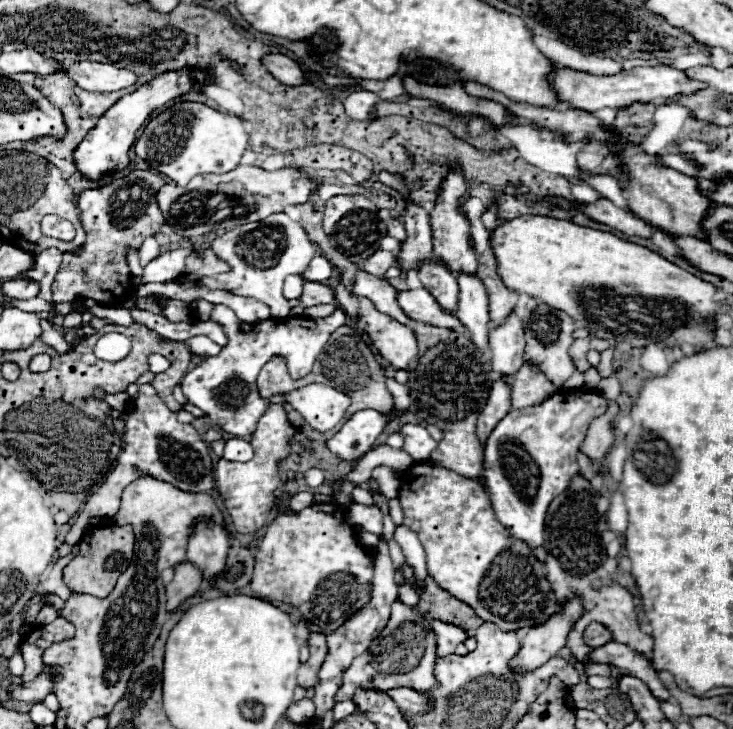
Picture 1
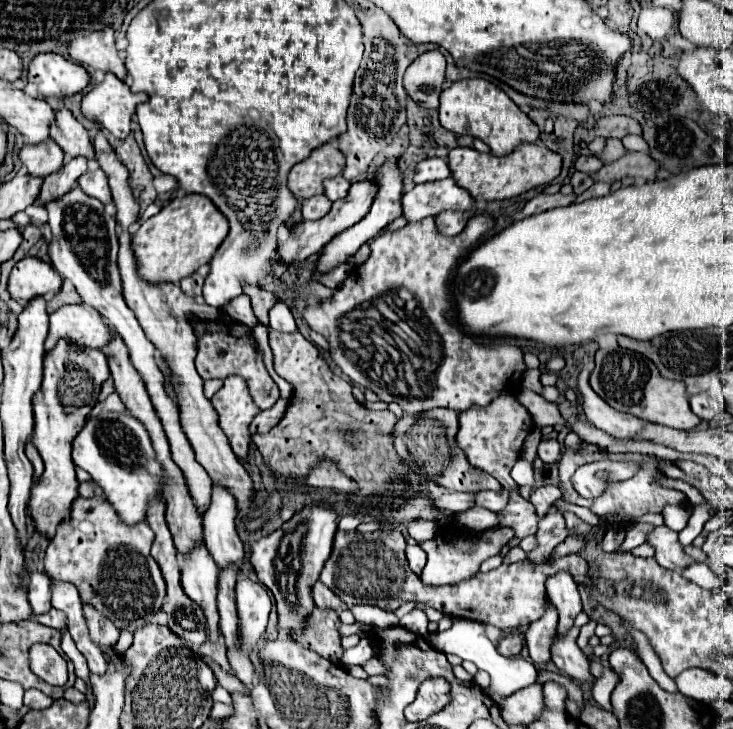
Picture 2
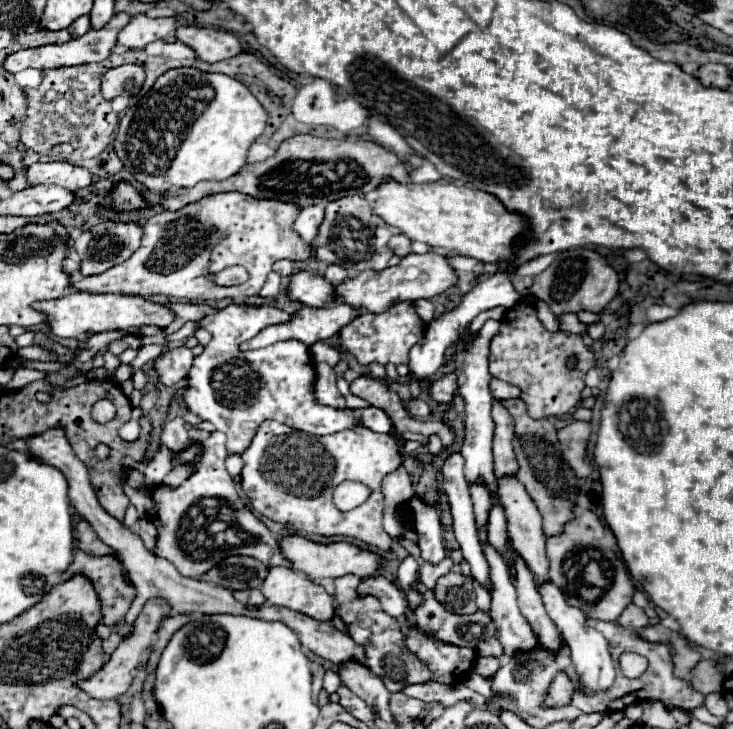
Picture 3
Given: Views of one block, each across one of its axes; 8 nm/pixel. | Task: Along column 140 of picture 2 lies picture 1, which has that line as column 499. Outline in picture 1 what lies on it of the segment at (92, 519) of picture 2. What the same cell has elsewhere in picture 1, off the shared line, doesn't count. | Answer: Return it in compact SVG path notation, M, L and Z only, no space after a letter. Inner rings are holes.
M414 464L400 476L398 500L404 510L404 526L418 534L426 550L428 576L454 598L468 602L480 618L498 624L502 630L520 630L538 626L556 612L556 596L546 580L544 564L536 560L524 542L512 538L510 532L496 520L490 500L478 482L436 464Z

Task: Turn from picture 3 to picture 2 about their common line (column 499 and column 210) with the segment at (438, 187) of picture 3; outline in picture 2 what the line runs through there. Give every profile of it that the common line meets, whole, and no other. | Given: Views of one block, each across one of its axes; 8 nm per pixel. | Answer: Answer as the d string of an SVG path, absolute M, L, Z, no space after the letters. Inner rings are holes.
M188 194L172 200L160 214L148 218L134 234L134 254L138 258L142 274L150 282L174 282L188 278L202 264L208 264L224 238L228 236L230 224L226 216L202 194Z

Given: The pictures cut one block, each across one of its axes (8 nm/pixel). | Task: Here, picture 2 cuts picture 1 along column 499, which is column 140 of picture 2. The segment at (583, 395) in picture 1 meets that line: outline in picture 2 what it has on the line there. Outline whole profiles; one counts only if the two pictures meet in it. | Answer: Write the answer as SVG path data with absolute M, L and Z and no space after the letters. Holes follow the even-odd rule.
M106 412L100 414L100 418L88 420L72 442L72 460L104 490L106 500L116 506L116 512L126 524L146 520L148 500L162 494L162 468L156 462L150 436L136 418L130 418L130 414Z

